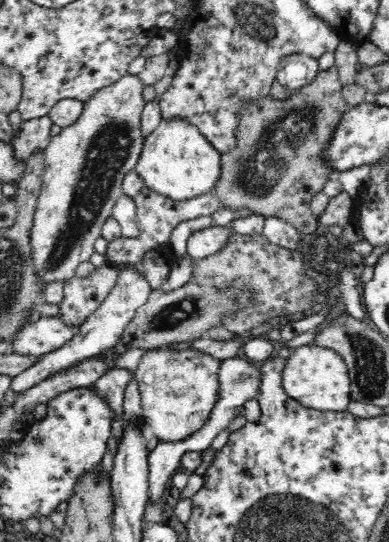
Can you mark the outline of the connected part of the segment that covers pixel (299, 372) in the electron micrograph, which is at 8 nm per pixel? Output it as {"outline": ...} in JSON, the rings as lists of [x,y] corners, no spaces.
{"outline":[[[311,345],[294,349],[282,371],[282,383],[286,394],[302,407],[318,411],[344,411],[352,401],[350,372],[344,357],[328,347]]]}

